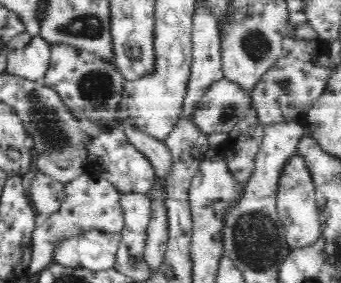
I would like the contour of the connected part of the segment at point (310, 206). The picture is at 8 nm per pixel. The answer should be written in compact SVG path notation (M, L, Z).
M293 155L284 164L277 185L277 210L280 221L285 227L286 242L291 250L302 248L321 238L321 226L317 203L314 197L314 182L304 158Z

